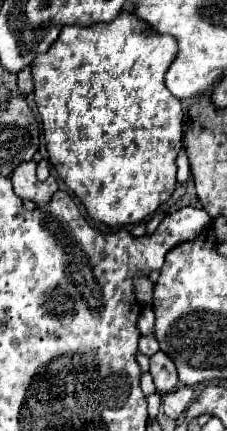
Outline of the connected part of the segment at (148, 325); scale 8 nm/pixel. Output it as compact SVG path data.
M146 306L142 310L140 318L138 318L138 330L140 330L140 334L144 334L144 336L154 334L154 320L156 320L154 318L154 310L150 306Z

